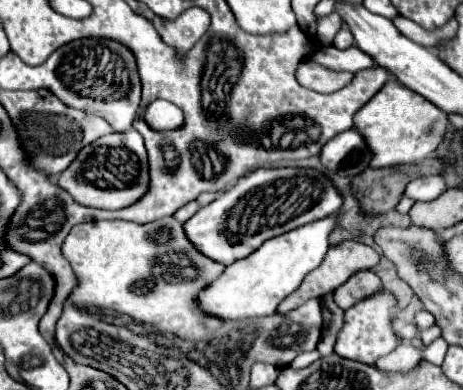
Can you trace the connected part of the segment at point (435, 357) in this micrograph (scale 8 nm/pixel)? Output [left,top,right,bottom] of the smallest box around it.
[421,337,447,365]

